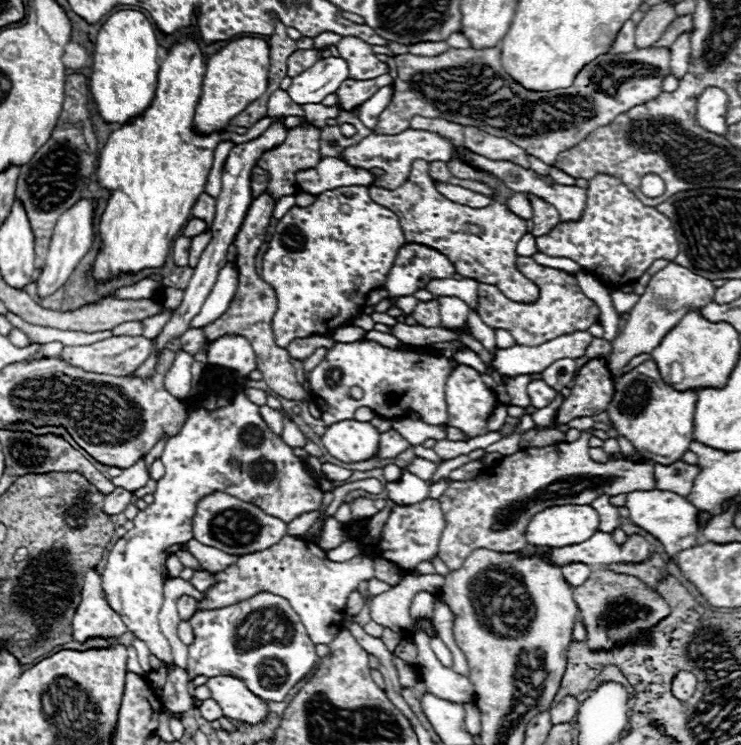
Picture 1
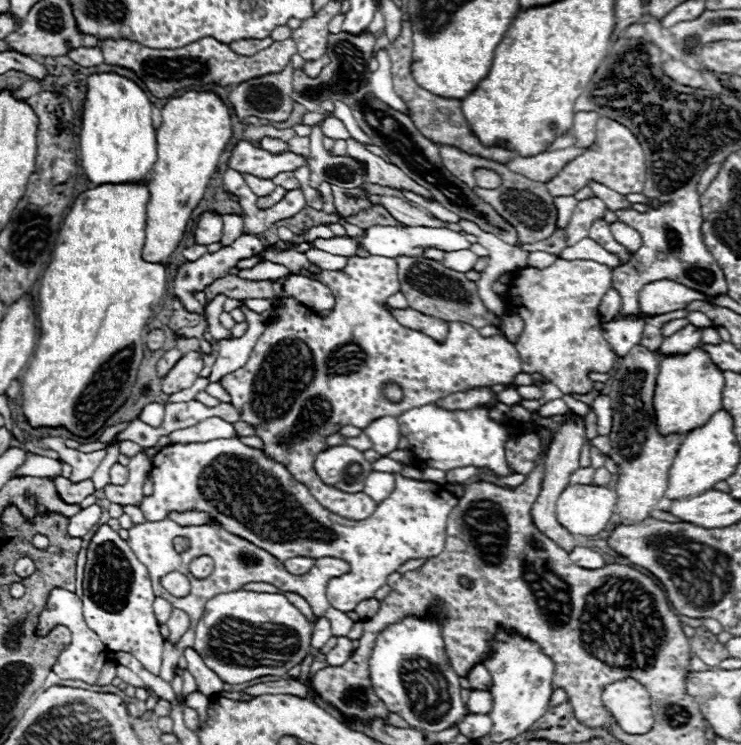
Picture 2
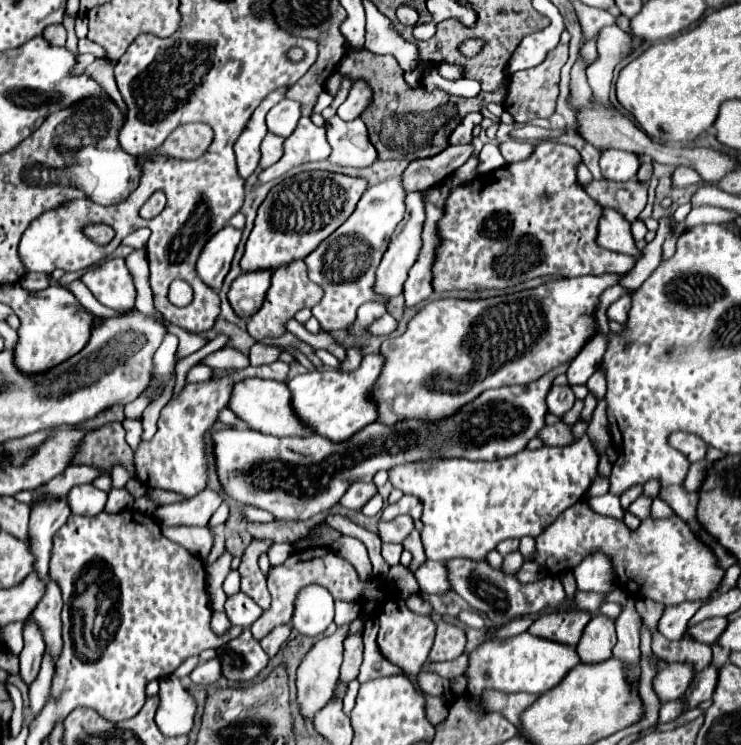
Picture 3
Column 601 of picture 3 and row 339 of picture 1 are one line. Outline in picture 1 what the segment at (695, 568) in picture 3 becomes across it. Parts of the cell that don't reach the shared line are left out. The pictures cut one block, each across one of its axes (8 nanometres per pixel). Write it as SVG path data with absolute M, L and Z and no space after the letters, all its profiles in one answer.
M524 256L516 260L516 266L528 280L532 280L542 290L542 298L534 306L524 306L520 302L512 302L510 298L496 294L496 286L480 284L478 286L478 314L486 326L496 328L496 330L498 328L508 330L512 338L516 340L516 344L520 346L540 346L562 334L588 330L592 324L598 322L598 314L600 314L598 306L582 294L572 274L540 266L532 258L524 258Z

